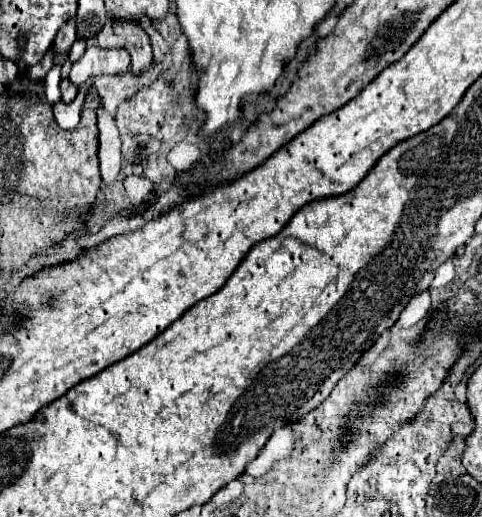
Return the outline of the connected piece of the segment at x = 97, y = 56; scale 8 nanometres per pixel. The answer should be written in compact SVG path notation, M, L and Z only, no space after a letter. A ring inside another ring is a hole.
M89 45L79 61L73 63L69 79L75 85L85 83L93 75L101 73L123 73L129 69L127 49L103 49L99 45Z

